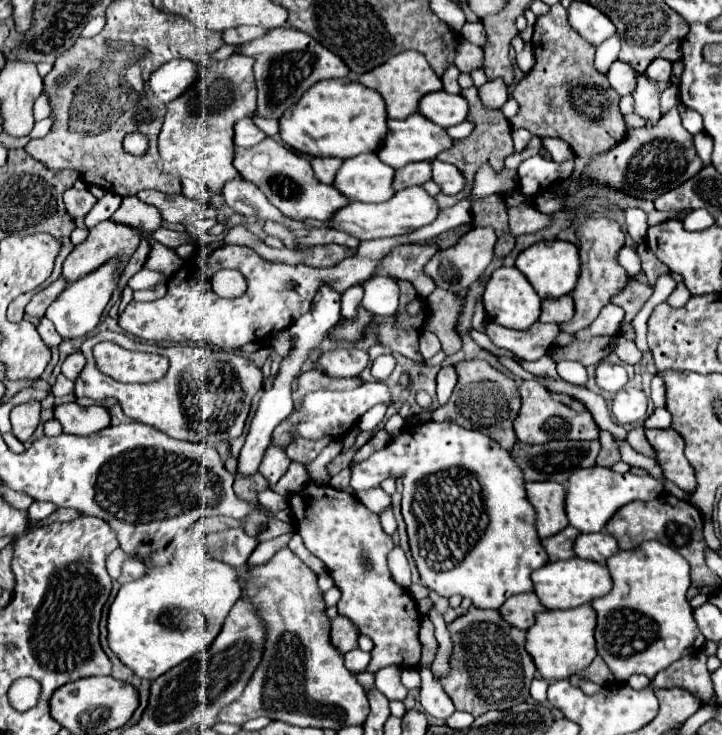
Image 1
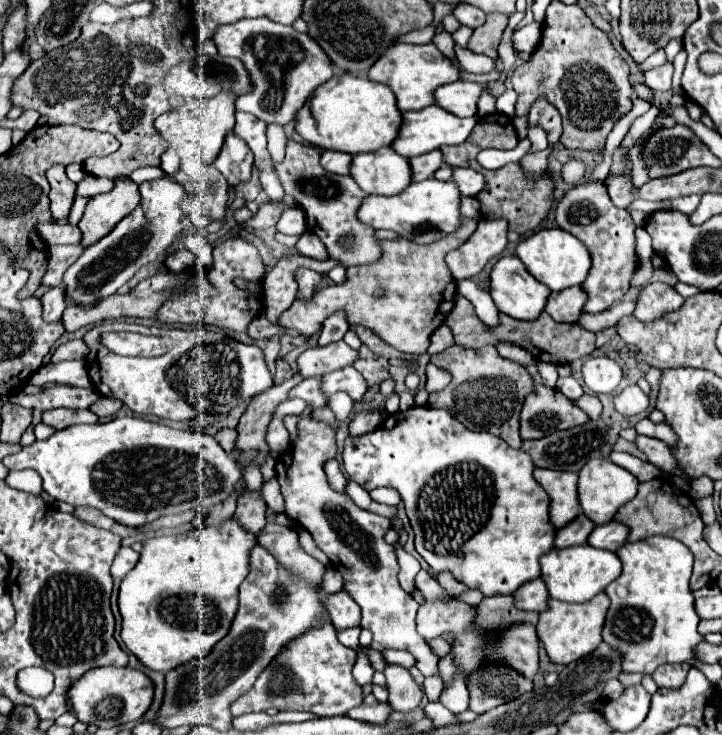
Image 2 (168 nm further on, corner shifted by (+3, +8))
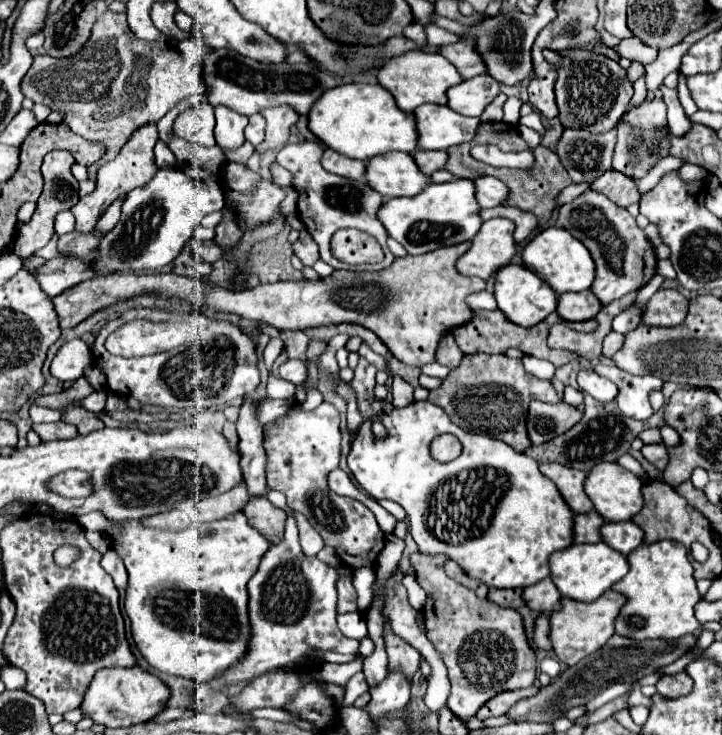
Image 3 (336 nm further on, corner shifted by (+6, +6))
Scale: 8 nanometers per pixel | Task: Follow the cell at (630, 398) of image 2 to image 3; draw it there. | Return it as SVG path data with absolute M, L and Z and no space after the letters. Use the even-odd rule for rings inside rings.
M599 363L594 370L601 376L610 378L618 386L620 392L616 396L616 402L618 402L624 416L636 418L636 420L646 420L652 416L654 410L648 402L648 392L662 388L660 378L656 378L652 374L632 376L632 374L616 368L614 364Z

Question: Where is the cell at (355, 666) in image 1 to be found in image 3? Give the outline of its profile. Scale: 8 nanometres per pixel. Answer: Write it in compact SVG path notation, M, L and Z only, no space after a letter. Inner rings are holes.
M350 612L350 614L340 614L338 616L338 628L344 636L360 640L368 634L366 630L366 618L360 612Z

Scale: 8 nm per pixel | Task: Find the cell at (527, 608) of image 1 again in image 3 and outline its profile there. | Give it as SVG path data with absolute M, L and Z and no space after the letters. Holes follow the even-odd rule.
M544 578L544 580L524 588L522 594L524 594L524 602L530 610L550 614L552 610L560 608L560 592L550 578Z

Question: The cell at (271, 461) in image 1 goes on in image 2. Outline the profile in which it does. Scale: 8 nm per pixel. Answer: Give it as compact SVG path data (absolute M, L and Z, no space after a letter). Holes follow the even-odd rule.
M315 376L315 378L309 378L309 380L303 380L301 384L297 384L291 392L297 392L299 398L303 398L311 408L319 408L327 402L327 396L323 394L321 390L321 376Z

